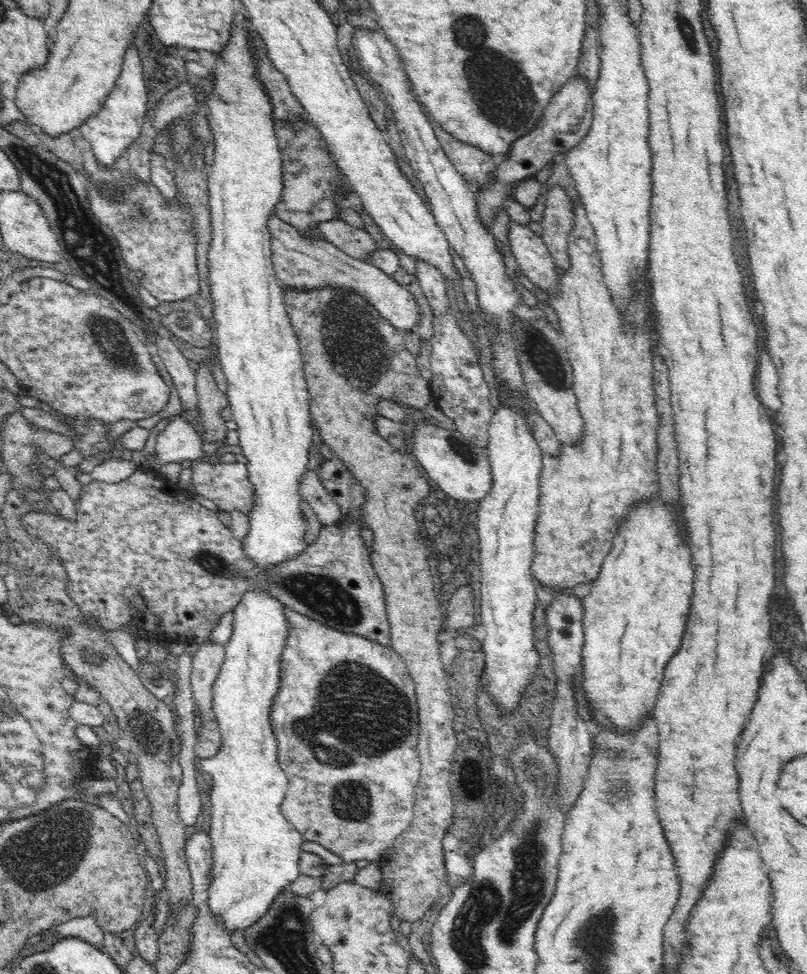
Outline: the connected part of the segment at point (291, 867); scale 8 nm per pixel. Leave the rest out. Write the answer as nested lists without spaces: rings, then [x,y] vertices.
[[[255,590],[244,593],[234,612],[235,623],[232,636],[226,642],[224,662],[216,680],[212,700],[214,720],[218,720],[221,734],[221,747],[216,755],[204,762],[204,772],[212,774],[212,836],[211,867],[209,876],[214,877],[210,888],[210,909],[224,919],[231,931],[238,928],[248,930],[258,922],[272,906],[280,891],[300,878],[300,858],[304,854],[302,846],[307,842],[293,828],[292,823],[280,810],[281,802],[287,793],[288,775],[280,764],[278,737],[272,727],[272,706],[280,695],[282,677],[282,654],[286,640],[290,636],[288,606],[272,593]]]

